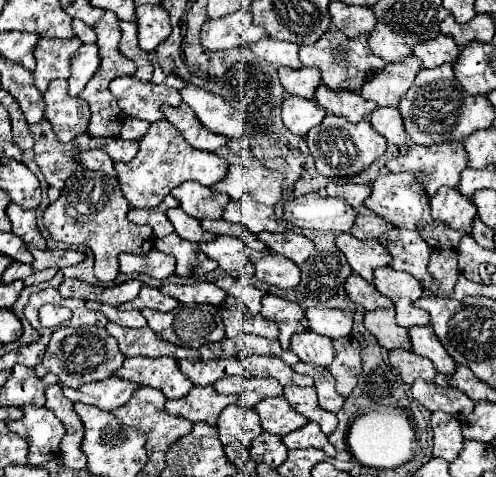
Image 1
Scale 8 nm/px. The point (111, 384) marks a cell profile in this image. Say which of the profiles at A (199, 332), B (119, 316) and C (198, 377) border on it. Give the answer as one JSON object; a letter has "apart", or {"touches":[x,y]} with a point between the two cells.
{"A":"apart","B":"apart","C":"apart"}

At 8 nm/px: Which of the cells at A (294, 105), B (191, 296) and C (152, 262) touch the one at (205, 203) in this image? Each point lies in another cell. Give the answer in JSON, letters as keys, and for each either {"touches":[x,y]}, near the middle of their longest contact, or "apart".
{"A":"apart","B":"apart","C":"apart"}

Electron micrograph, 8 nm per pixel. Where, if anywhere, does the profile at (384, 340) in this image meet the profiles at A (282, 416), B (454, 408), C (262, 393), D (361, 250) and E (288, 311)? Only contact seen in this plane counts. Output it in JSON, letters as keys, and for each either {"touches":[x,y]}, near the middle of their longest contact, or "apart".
{"A":"apart","B":"apart","C":"apart","D":"apart","E":"apart"}

